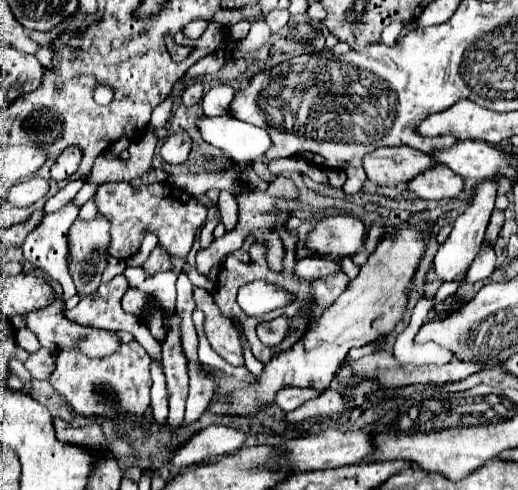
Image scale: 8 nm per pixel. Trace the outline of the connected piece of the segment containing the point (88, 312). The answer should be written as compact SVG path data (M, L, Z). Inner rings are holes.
M121 274L121 276L115 276L111 282L101 284L99 290L95 290L93 294L81 298L81 302L79 302L73 310L67 310L67 308L65 308L65 310L63 310L63 316L65 316L67 320L71 320L71 322L91 324L91 326L95 326L95 328L127 330L127 332L131 332L131 334L135 336L135 340L149 352L149 356L161 364L161 344L151 336L149 328L145 328L133 314L127 314L127 312L123 312L123 308L121 308L121 298L123 298L123 294L127 292L127 288L129 288L129 284L127 284L125 276L123 276L123 274Z

